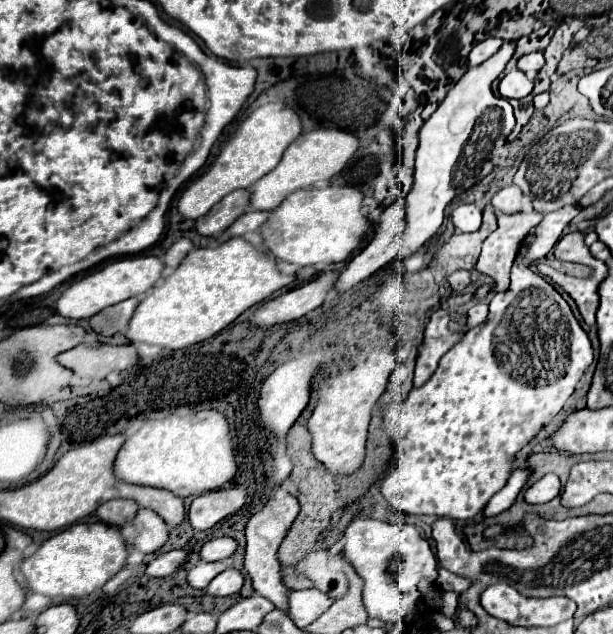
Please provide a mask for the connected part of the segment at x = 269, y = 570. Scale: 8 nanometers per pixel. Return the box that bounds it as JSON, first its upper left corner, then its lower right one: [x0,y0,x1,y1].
[245,495,299,611]

